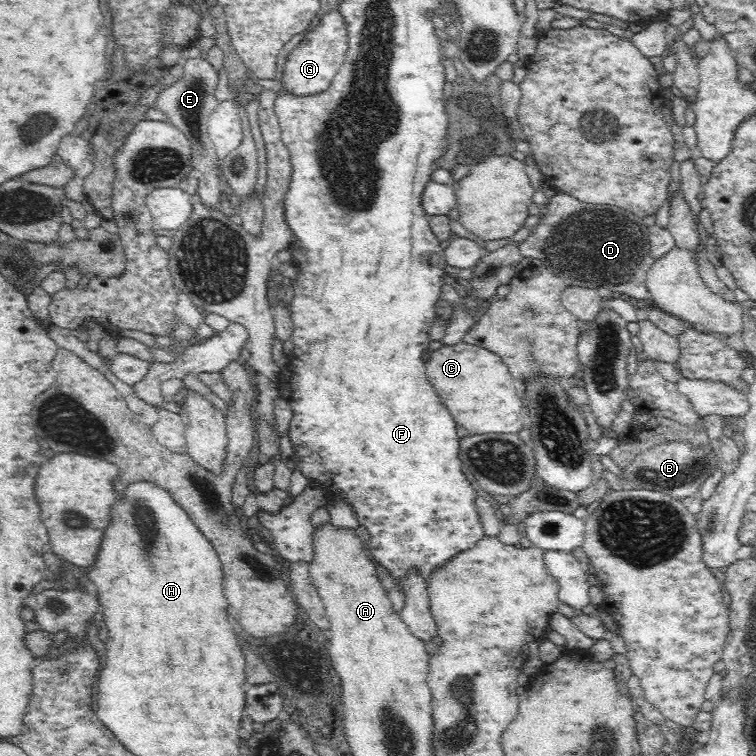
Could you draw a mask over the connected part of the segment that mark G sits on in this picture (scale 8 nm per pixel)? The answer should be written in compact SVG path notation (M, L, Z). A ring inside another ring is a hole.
M334 11L321 17L320 24L308 32L305 39L290 49L279 89L290 93L292 98L302 98L326 90L346 54L346 27Z

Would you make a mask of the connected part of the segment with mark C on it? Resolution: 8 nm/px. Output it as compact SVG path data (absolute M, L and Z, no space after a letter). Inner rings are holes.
M463 341L454 345L432 345L423 363L431 388L436 392L442 405L448 409L456 425L462 426L468 434L518 433L524 427L521 421L522 402L514 386L515 379L507 365L494 352Z

